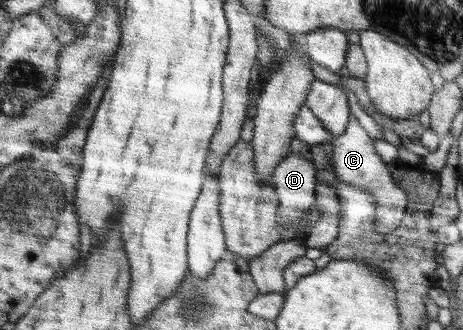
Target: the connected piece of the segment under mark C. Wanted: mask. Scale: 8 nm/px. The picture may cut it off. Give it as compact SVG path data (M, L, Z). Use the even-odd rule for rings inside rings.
M351 115L345 132L331 140L333 156L330 160L330 166L338 181L347 182L357 188L363 188L363 190L367 190L375 196L377 224L374 228L377 232L391 232L399 226L399 222L405 214L407 195L401 186L397 188L388 165L383 163L381 156L375 152L373 142L374 140L368 136L358 120Z

